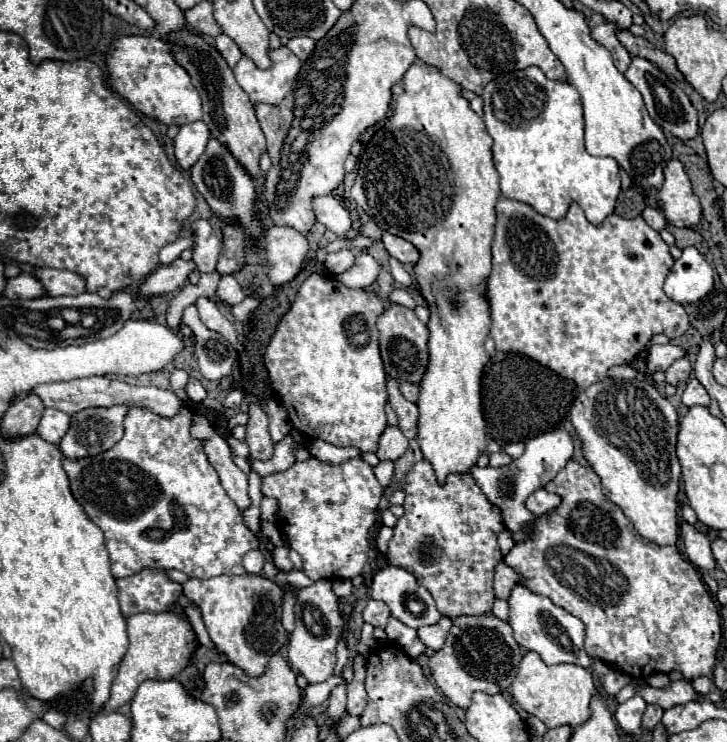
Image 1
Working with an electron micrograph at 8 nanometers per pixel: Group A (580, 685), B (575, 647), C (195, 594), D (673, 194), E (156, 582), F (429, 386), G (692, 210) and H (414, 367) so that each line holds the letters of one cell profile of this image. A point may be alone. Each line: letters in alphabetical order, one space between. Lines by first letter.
A
B
C
D G
E
F
H

